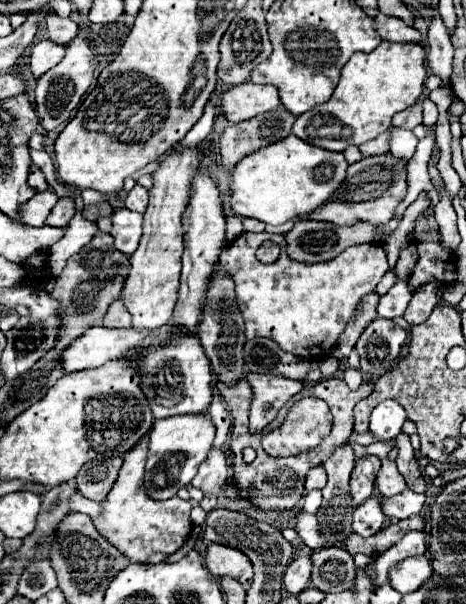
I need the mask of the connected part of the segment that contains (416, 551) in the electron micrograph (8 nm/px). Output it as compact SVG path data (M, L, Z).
M406 532L406 536L402 536L402 540L398 540L392 548L388 548L384 554L380 554L374 562L374 570L378 574L376 582L384 584L388 582L388 570L390 566L394 566L396 562L400 562L402 558L408 556L420 556L426 552L426 532Z

